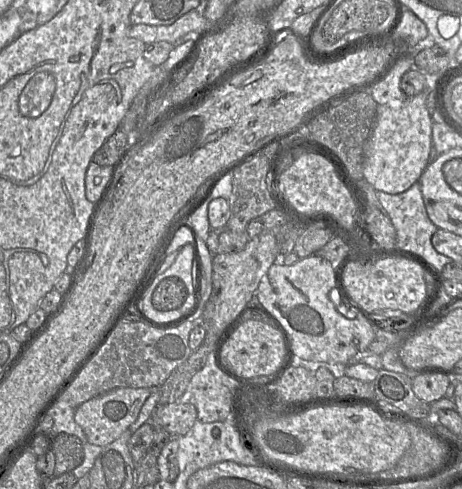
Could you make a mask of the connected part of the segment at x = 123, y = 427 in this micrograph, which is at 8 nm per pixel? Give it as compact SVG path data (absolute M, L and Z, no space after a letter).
M118 387L101 395L98 395L75 409L75 422L83 429L89 443L106 446L129 429L141 411L141 408L151 393L158 391L159 387L132 388Z

